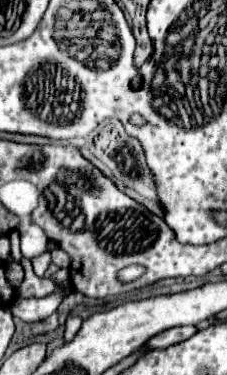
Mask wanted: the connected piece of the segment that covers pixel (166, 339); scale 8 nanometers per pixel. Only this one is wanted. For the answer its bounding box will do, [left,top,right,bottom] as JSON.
[147,327,197,349]

